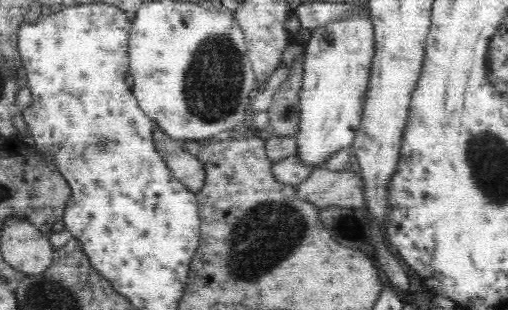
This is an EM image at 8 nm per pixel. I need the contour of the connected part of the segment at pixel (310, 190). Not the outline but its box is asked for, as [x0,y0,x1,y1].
[298,167,367,215]

